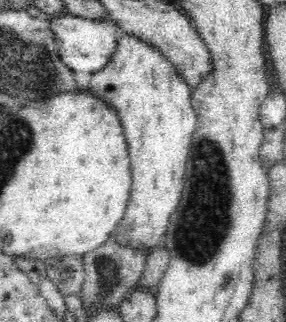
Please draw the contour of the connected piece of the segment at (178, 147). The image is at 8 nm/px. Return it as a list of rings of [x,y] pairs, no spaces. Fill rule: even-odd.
[[[121,32],[112,61],[102,71],[92,75],[89,87],[116,105],[120,118],[124,120],[129,142],[133,182],[128,207],[116,228],[120,241],[129,245],[144,245],[147,249],[154,245],[164,245],[164,237],[161,236],[179,201],[191,138],[196,130],[197,116],[192,103],[192,86],[180,73],[176,62],[160,46],[144,40],[144,37],[134,32]]]

